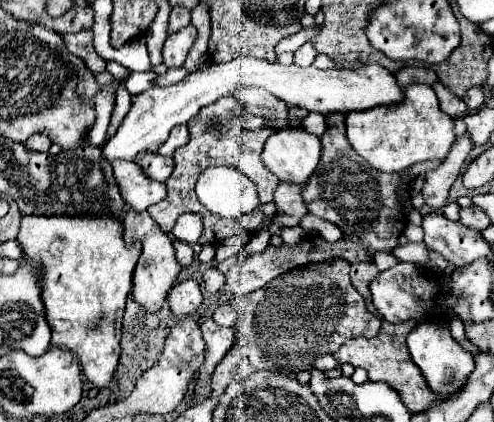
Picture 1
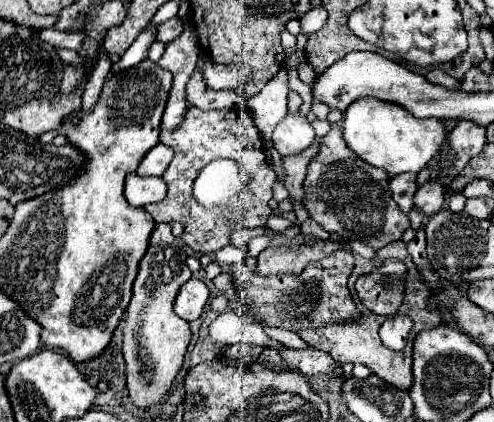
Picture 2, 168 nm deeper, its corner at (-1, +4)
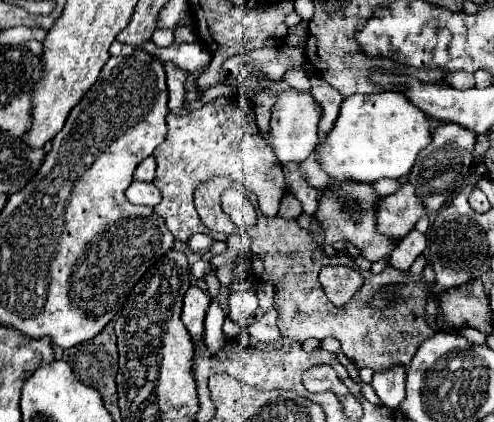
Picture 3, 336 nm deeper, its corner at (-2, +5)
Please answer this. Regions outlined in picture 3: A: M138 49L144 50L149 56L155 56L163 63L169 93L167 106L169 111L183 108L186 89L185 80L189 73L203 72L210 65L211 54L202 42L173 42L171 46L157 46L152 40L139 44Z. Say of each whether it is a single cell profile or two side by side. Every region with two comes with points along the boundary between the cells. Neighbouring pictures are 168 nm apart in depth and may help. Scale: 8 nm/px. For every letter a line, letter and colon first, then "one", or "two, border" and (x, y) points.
A: two, border (163, 63), (169, 61), (189, 72)

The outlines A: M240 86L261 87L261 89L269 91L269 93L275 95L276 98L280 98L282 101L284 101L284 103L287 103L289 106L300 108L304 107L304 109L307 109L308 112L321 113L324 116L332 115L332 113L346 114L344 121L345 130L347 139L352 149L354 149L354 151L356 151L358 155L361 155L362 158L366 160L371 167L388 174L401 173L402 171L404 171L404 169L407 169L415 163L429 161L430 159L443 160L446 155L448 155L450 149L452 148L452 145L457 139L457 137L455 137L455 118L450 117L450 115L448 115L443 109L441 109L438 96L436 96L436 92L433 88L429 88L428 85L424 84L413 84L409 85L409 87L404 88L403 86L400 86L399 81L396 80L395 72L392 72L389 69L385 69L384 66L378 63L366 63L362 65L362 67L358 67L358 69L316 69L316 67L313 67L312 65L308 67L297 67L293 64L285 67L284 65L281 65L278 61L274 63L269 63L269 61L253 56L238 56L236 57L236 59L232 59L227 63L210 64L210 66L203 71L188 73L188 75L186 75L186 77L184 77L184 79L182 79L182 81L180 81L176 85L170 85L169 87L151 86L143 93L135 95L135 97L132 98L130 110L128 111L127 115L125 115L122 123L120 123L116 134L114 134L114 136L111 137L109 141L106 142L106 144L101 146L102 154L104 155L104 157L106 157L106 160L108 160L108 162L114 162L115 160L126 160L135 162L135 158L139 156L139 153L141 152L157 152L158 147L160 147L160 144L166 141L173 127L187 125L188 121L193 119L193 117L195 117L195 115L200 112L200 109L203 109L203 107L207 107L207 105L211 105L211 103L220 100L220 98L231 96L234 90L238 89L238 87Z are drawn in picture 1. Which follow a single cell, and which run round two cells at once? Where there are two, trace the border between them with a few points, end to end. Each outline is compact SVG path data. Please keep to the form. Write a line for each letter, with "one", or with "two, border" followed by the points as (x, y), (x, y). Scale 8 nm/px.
A: two, border (405, 88), (404, 97), (399, 102), (379, 104), (363, 110), (352, 110), (346, 114)

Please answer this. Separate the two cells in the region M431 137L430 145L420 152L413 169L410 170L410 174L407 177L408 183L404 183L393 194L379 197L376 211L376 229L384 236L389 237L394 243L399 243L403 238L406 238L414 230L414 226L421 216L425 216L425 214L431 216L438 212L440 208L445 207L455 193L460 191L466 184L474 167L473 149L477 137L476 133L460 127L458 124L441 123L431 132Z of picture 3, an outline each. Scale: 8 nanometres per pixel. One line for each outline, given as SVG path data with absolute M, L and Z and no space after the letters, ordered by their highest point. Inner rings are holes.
M441 123L431 132L431 137L430 145L420 152L407 177L408 183L414 185L415 192L429 216L445 207L466 184L474 167L473 149L477 134L458 124Z
M404 183L393 194L379 197L376 211L376 229L394 243L399 243L414 230L426 209L419 200L413 184Z

